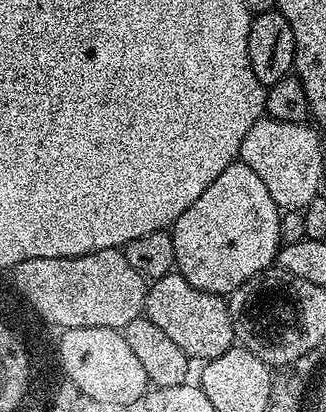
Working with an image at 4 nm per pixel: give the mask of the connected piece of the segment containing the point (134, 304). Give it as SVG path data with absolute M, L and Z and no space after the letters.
M102 249L80 257L61 259L25 259L19 266L19 289L31 297L30 306L34 316L41 322L56 325L59 331L101 327L122 330L133 319L144 316L147 304L148 282L125 259L122 249Z

